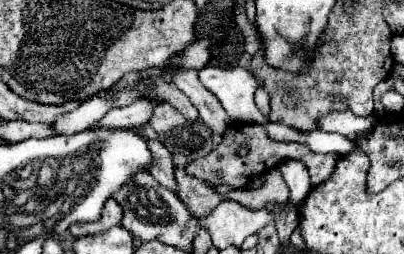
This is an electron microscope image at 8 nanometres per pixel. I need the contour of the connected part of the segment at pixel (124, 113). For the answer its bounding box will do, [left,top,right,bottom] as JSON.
[94,99,156,129]

